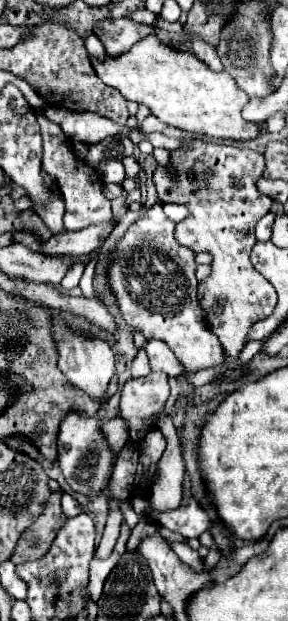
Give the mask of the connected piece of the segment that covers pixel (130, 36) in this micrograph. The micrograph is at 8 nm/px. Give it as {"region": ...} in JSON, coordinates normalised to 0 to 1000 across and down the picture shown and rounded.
{"region":[[[424,29],[424,32],[361,32],[347,39],[333,39],[326,55],[347,61],[347,68],[368,77],[368,87],[403,93],[431,84],[444,84],[465,68],[486,68],[507,58],[549,58],[556,48],[542,42],[514,42],[514,39],[479,39],[451,29]]]}

